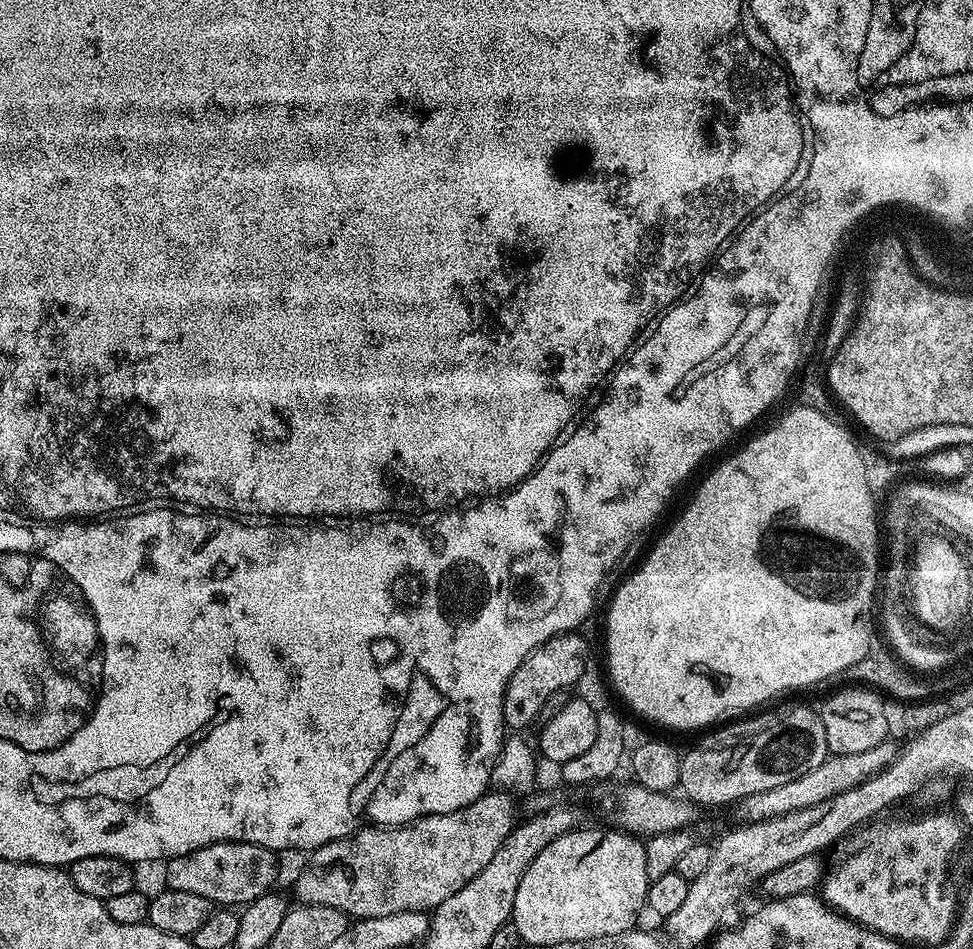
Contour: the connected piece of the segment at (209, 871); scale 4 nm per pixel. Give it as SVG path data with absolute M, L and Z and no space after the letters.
M241 840L211 844L205 848L194 850L185 856L173 856L163 865L165 885L174 890L186 890L186 894L202 894L202 898L210 898L216 906L247 906L259 896L273 891L272 883L276 880L277 853L270 848L257 844L243 844Z

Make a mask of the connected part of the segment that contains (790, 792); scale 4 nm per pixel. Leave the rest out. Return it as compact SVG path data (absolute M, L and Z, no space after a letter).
M891 739L883 740L874 750L862 750L862 754L828 755L810 774L802 774L802 778L794 778L794 782L786 782L783 786L774 786L774 790L762 790L758 794L750 794L736 801L737 821L740 824L757 824L775 816L782 816L802 810L806 806L814 806L818 802L826 802L826 798L834 798L846 790L854 790L862 782L874 778L883 768L889 768L898 755L898 748Z

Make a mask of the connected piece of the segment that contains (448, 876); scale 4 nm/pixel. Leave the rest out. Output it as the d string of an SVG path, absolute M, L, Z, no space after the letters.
M489 790L484 795L479 796L470 806L466 806L462 810L454 810L446 814L434 814L433 816L421 816L419 820L413 820L411 824L403 826L364 826L352 833L350 836L343 836L340 840L335 840L329 844L324 844L321 848L315 849L311 853L312 861L309 862L308 868L304 868L296 876L296 900L301 904L321 904L322 906L330 906L342 910L350 918L382 918L386 914L402 914L403 912L426 912L431 913L442 902L446 902L446 898L450 898L450 894L458 894L458 890L462 890L462 886L466 886L466 882L470 882L478 874L482 874L482 870L486 870L486 866L490 862L490 858L494 858L494 854L498 854L498 850L506 842L506 838L512 833L514 827L514 819L512 820L512 804L513 797L507 794L499 794L494 790Z

